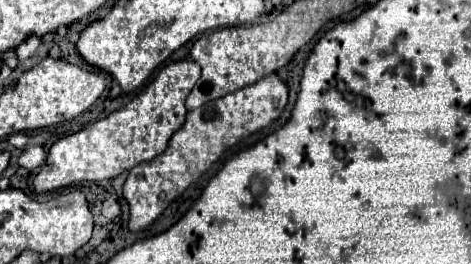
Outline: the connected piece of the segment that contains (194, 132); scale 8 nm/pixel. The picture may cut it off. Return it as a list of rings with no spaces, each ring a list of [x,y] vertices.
[[[276,73],[264,75],[260,81],[188,111],[184,125],[172,135],[164,153],[148,163],[130,169],[124,183],[124,199],[130,205],[130,231],[148,227],[190,183],[194,183],[210,165],[242,137],[260,131],[276,121],[288,103],[288,89]]]

